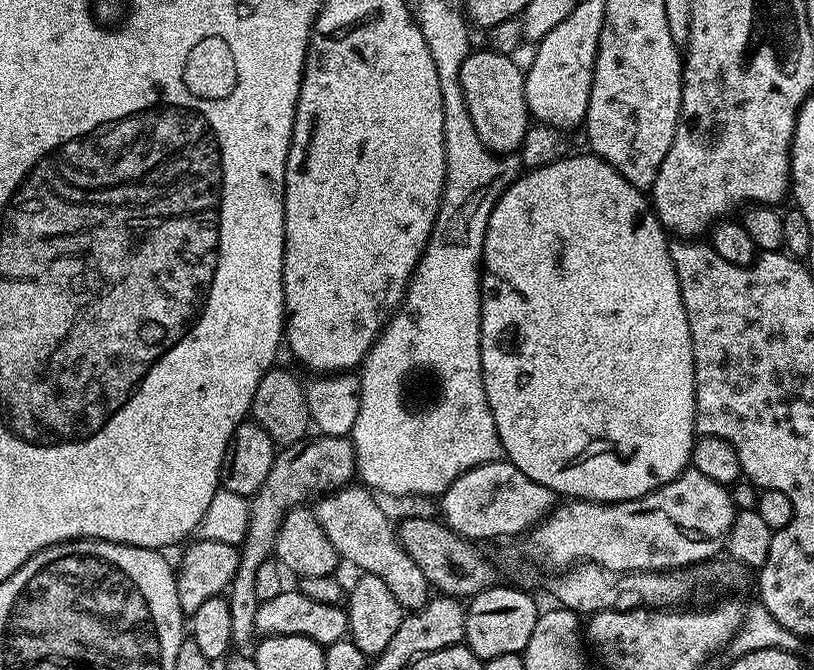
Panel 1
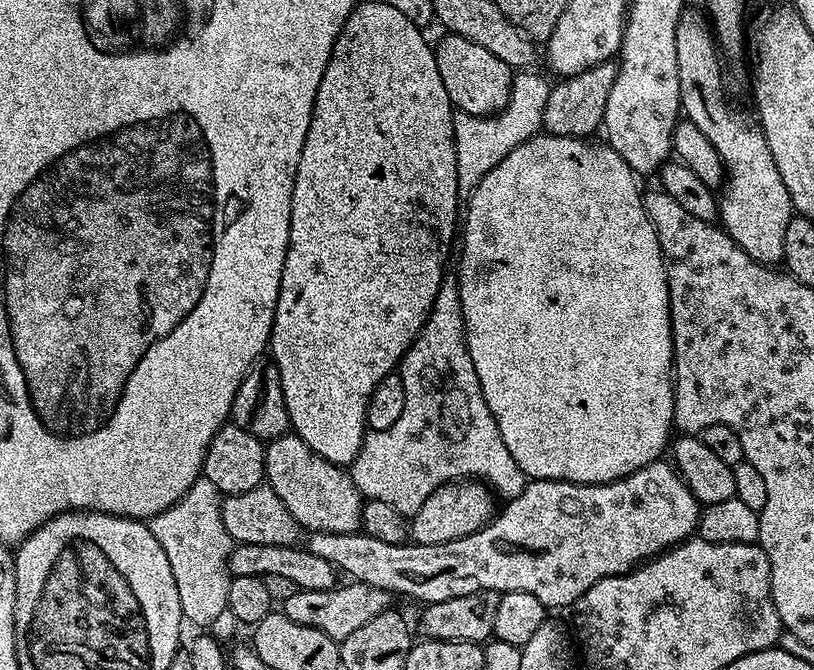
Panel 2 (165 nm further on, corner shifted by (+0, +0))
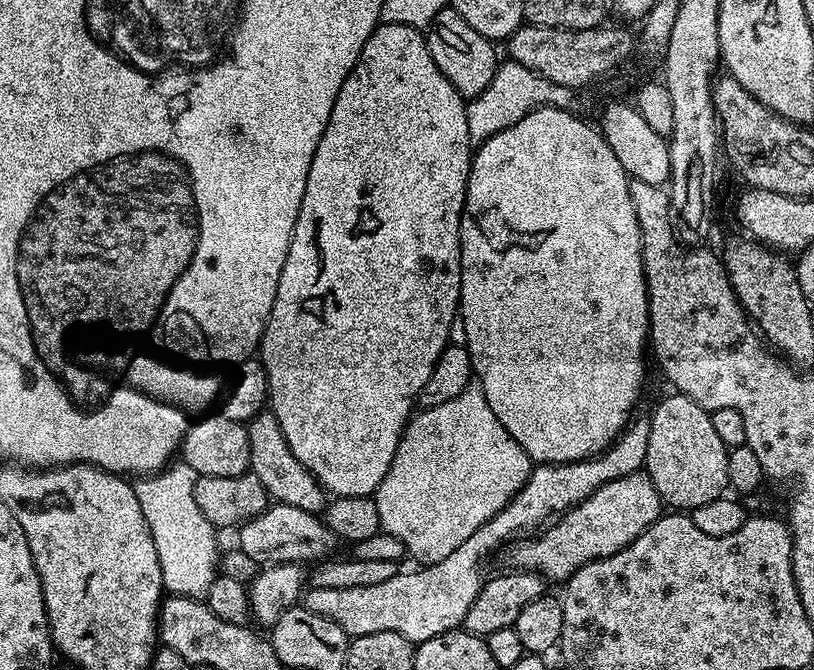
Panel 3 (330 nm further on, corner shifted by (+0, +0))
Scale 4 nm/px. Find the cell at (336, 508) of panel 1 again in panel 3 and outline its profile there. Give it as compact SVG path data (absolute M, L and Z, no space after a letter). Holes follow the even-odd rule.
M271 410L259 412L253 420L248 421L246 427L250 438L250 470L256 475L258 482L262 482L269 497L278 504L298 506L298 510L323 513L326 503L324 488L288 449L288 443L278 426L276 415Z

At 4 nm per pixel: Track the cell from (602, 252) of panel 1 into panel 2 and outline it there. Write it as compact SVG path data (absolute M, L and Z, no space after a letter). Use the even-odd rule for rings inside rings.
M547 134L532 136L514 150L510 150L510 154L506 154L506 158L502 158L502 162L498 162L498 166L494 166L494 170L490 170L490 174L486 174L482 178L482 182L478 182L472 195L467 197L466 211L462 216L462 239L458 244L458 252L460 248L458 283L460 285L460 301L462 302L462 318L464 319L464 337L468 343L470 362L474 362L474 374L478 374L478 382L482 386L482 398L486 398L486 406L490 406L490 414L494 414L494 422L498 426L498 434L502 434L502 442L506 442L506 450L510 450L510 455L514 457L514 462L518 462L525 477L533 480L565 480L575 484L609 484L615 480L621 480L634 470L661 459L665 455L664 447L667 449L670 444L668 435L674 432L672 422L674 418L674 361L672 358L672 319L668 305L666 261L660 249L656 227L652 225L644 209L642 188L636 185L638 183L636 173L630 170L630 166L626 166L626 162L622 162L622 158L613 148L608 147L607 143L591 144L592 142L591 139L578 136L549 136Z

